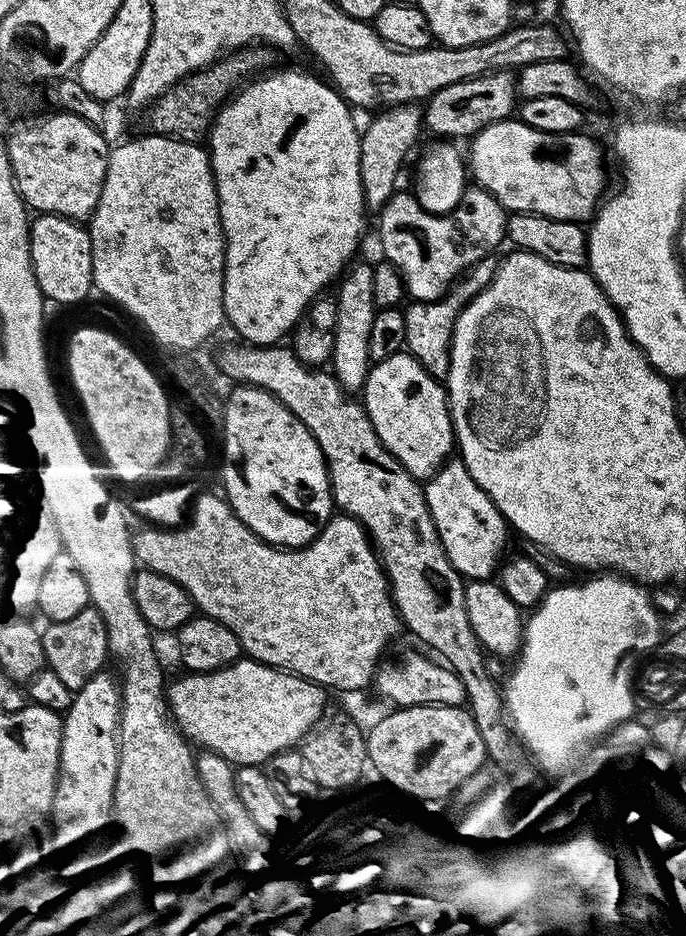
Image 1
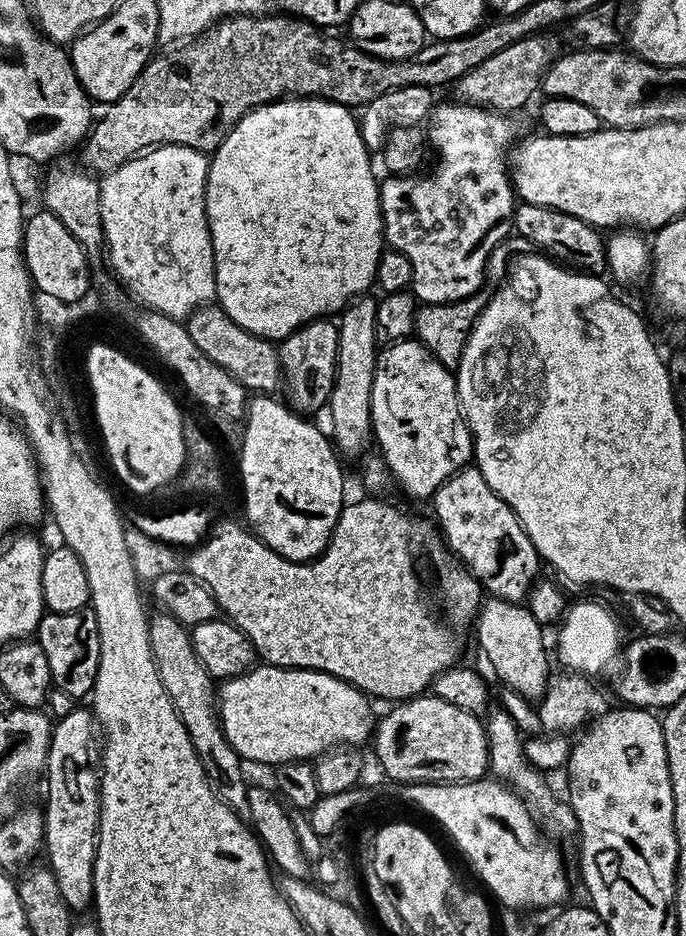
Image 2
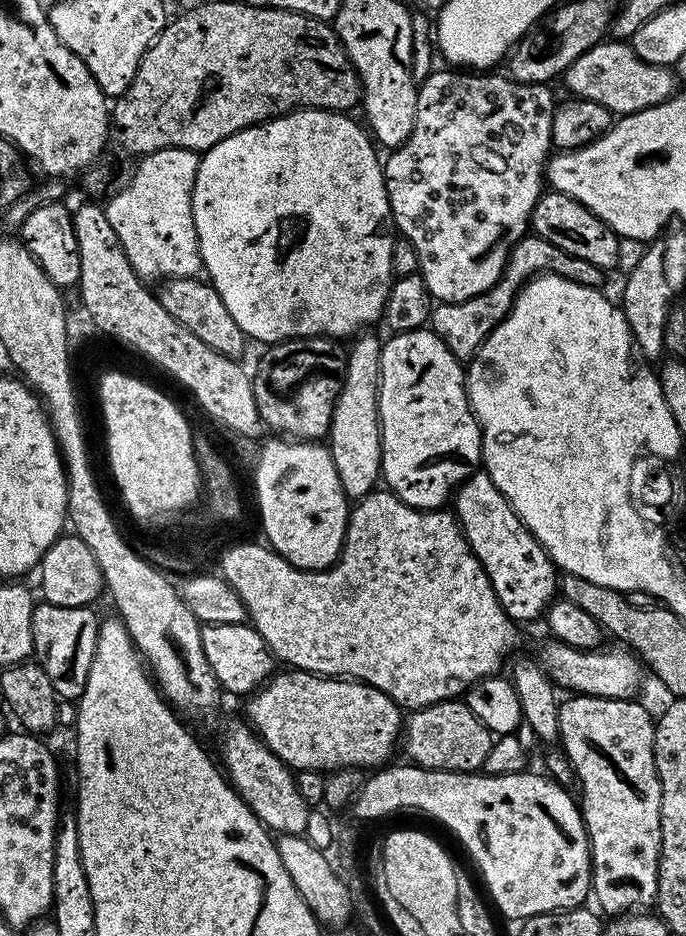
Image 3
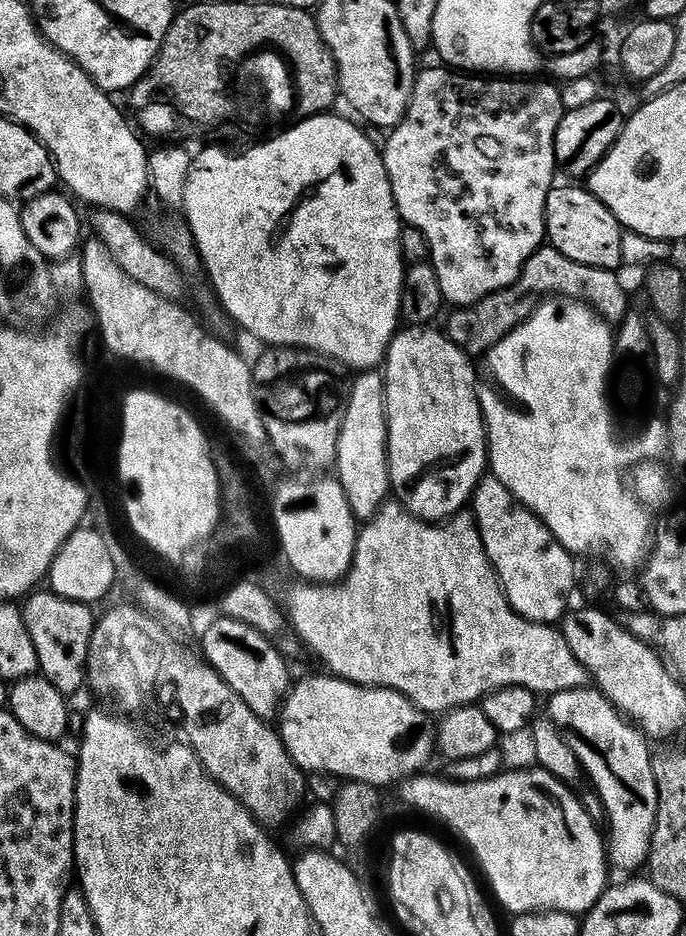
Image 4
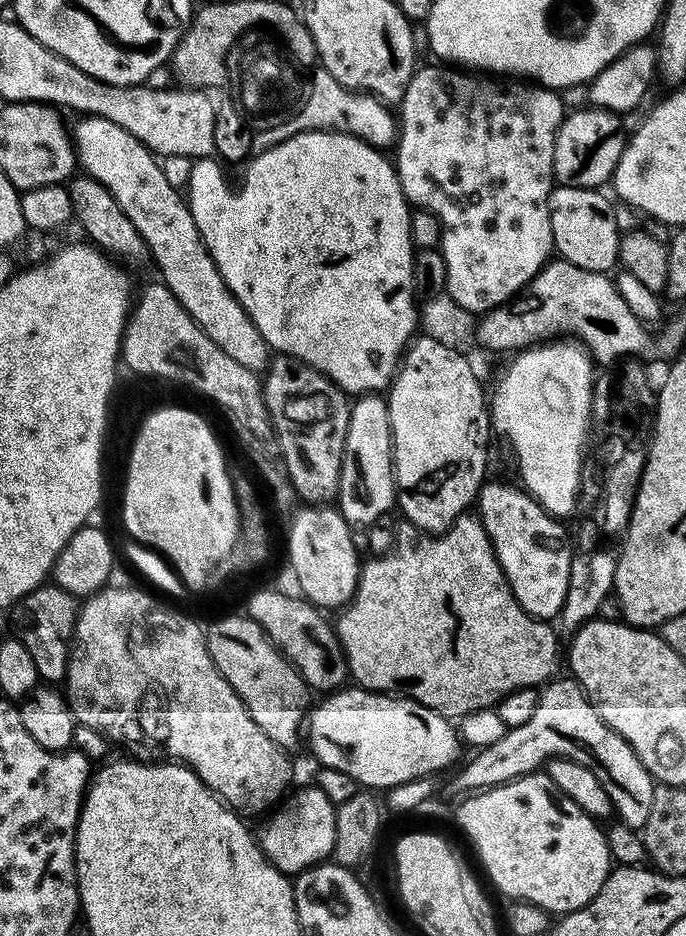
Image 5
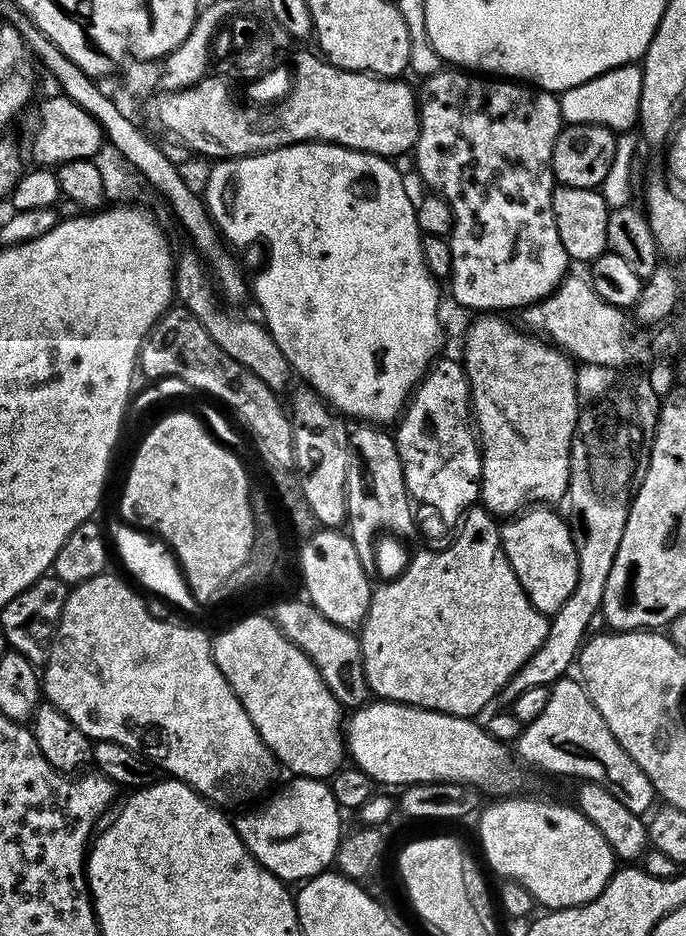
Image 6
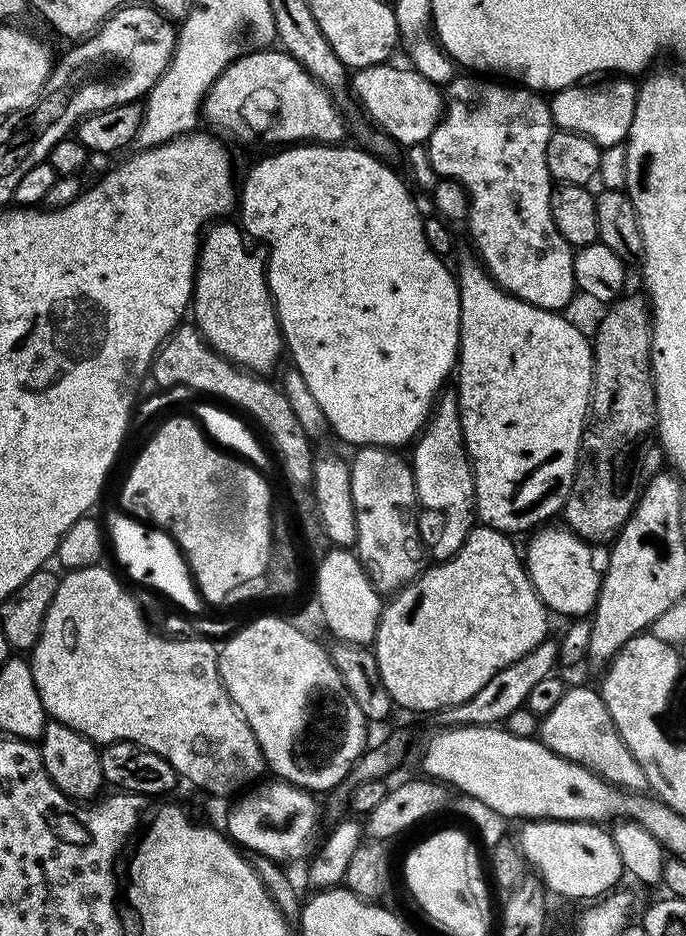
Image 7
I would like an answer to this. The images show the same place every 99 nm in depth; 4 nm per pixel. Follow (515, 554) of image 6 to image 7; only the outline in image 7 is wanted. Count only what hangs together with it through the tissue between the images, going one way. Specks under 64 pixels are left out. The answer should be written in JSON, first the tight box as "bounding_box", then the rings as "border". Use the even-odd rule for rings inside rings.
{"bounding_box":[522,526,602,618],"border":[[[540,526],[528,537],[528,549],[522,552],[524,568],[528,571],[530,582],[549,613],[567,618],[584,618],[596,606],[602,579],[601,569],[596,569],[596,560],[592,557],[593,545],[580,539],[571,528],[548,528]]]}

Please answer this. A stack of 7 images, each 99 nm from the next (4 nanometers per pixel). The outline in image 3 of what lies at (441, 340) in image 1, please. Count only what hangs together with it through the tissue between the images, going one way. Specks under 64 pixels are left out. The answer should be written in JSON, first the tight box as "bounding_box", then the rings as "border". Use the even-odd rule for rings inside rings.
{"bounding_box":[430,234,606,362],"border":[[[526,234],[510,250],[506,266],[502,270],[498,282],[494,282],[494,286],[490,286],[490,290],[482,290],[482,294],[478,294],[474,298],[466,298],[462,302],[453,304],[440,302],[433,307],[430,321],[432,332],[438,334],[438,338],[442,338],[442,342],[446,342],[446,350],[450,350],[450,354],[454,354],[454,358],[458,358],[462,362],[471,361],[476,351],[480,349],[482,341],[508,317],[517,292],[528,281],[541,274],[561,276],[591,288],[600,288],[603,285],[604,276],[606,276],[605,269],[594,266],[594,262],[586,262],[586,258],[574,258],[570,254],[566,254],[566,250],[558,250],[558,246],[546,242],[546,238],[535,234]]]}

